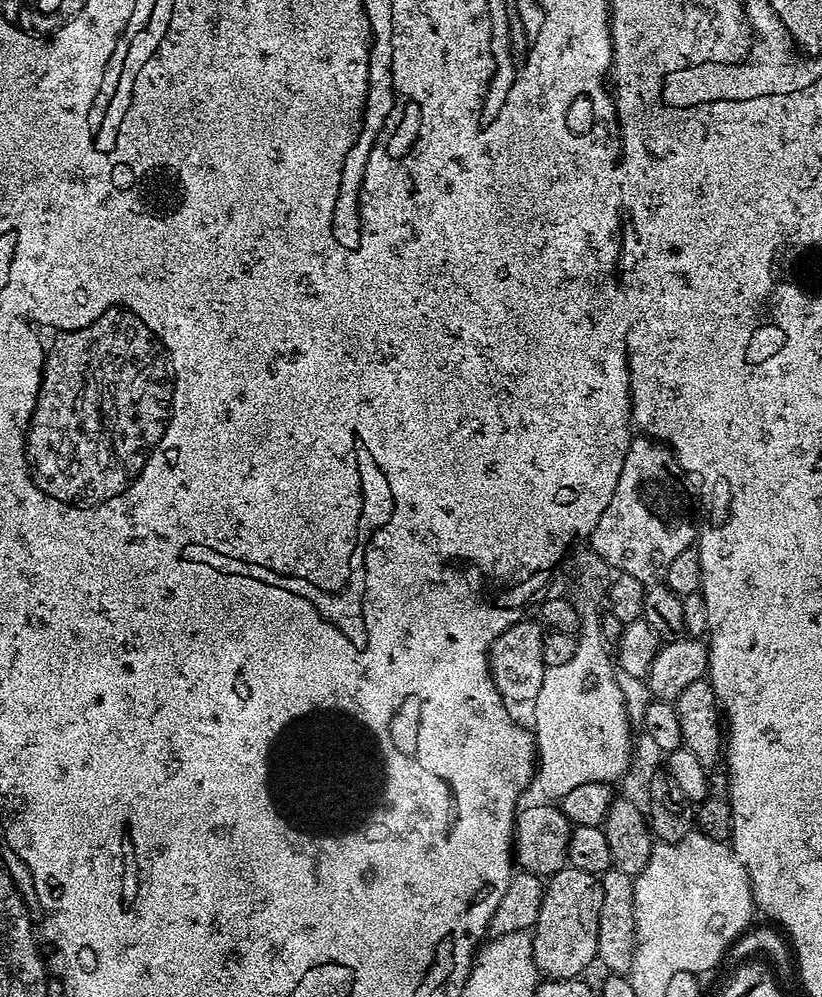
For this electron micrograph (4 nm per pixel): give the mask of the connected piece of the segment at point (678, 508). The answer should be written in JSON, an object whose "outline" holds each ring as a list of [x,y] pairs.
{"outline":[[[643,434],[637,435],[628,444],[626,458],[622,462],[622,474],[614,486],[614,498],[602,514],[598,526],[590,537],[590,547],[617,573],[625,572],[645,582],[657,579],[682,554],[682,550],[693,547],[698,536],[698,528],[688,517],[686,509],[680,505],[680,488],[676,485],[678,465],[676,457],[667,444],[653,440]]]}

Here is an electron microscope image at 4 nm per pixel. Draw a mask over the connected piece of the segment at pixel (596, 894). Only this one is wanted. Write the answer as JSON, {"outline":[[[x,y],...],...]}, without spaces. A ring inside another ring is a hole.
{"outline":[[[566,866],[562,870],[558,870],[553,876],[547,877],[546,887],[544,889],[544,897],[542,898],[542,906],[538,910],[538,918],[532,932],[532,953],[534,954],[534,962],[537,969],[549,980],[574,980],[585,975],[584,971],[591,966],[592,960],[598,956],[598,914],[602,910],[602,890],[604,887],[600,884],[600,876],[595,872],[587,872],[586,870],[578,870],[571,866]]]}

